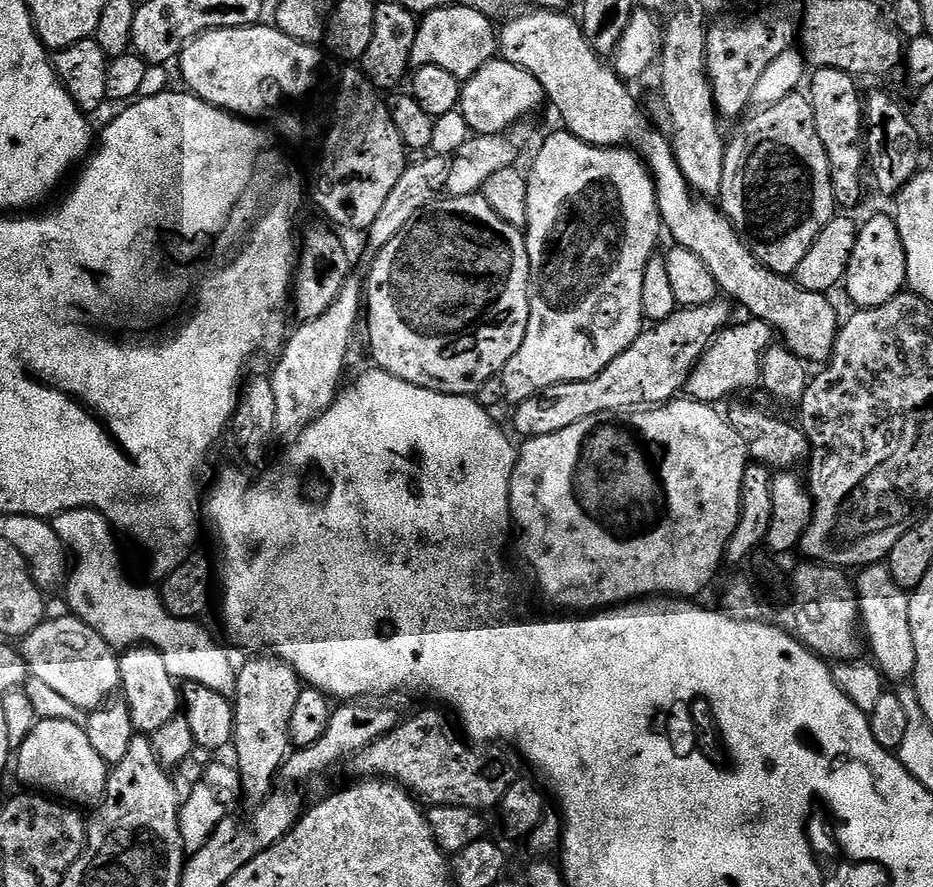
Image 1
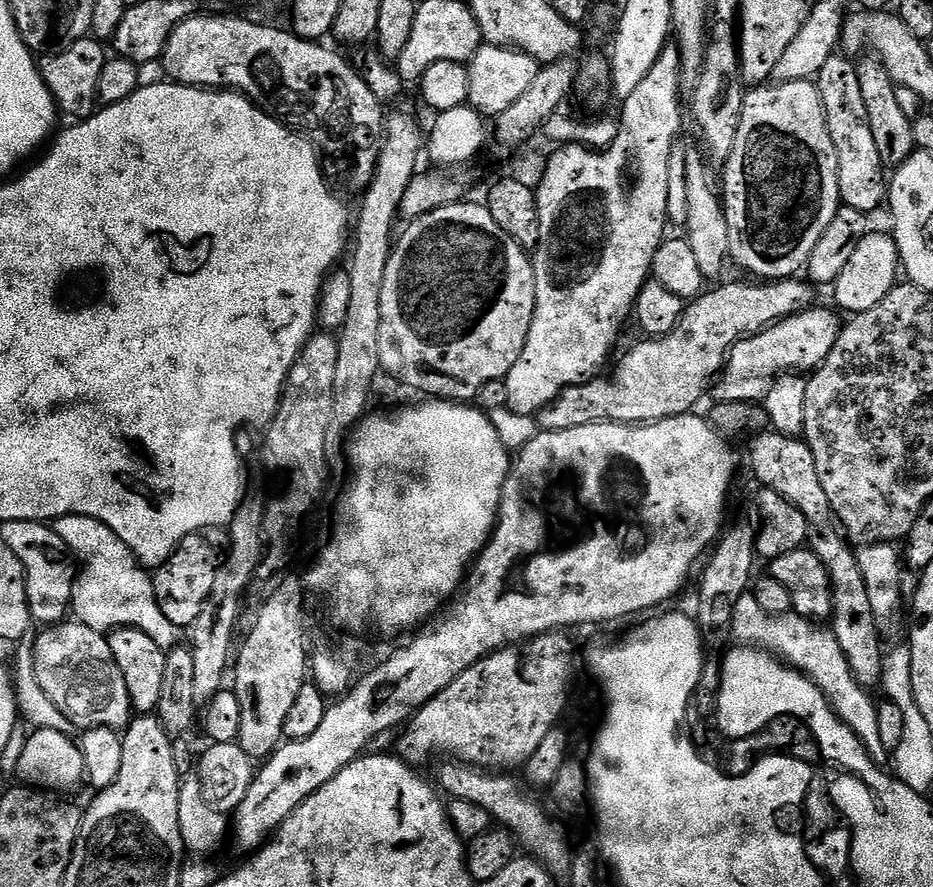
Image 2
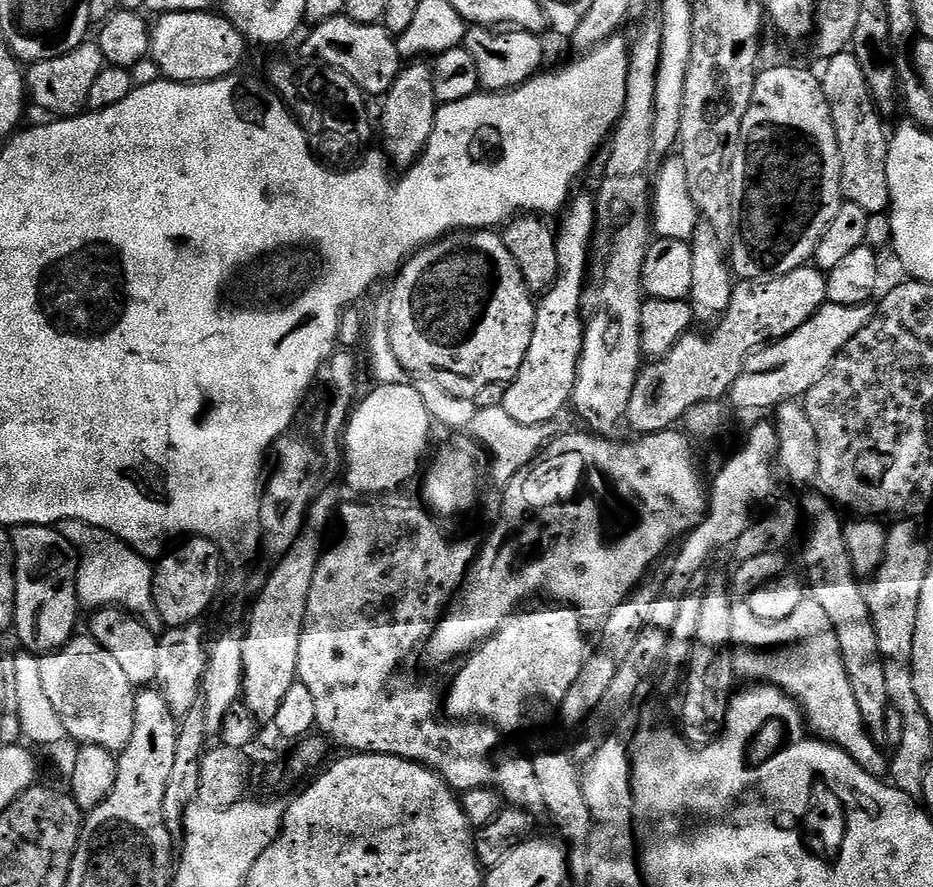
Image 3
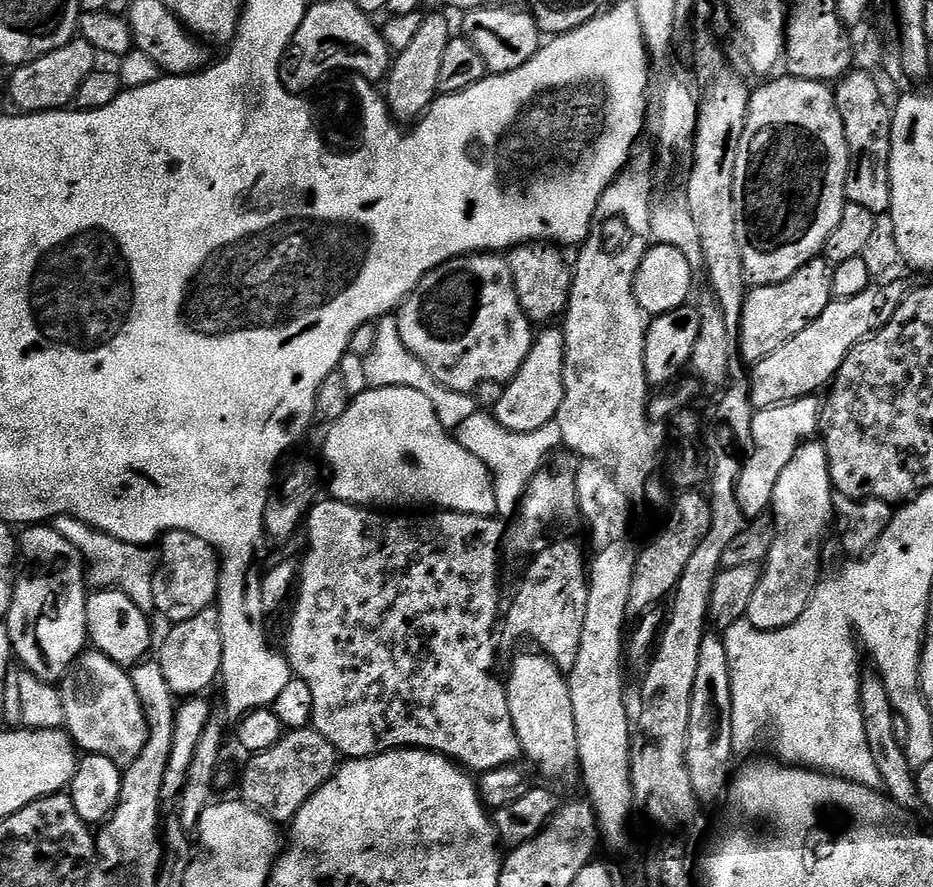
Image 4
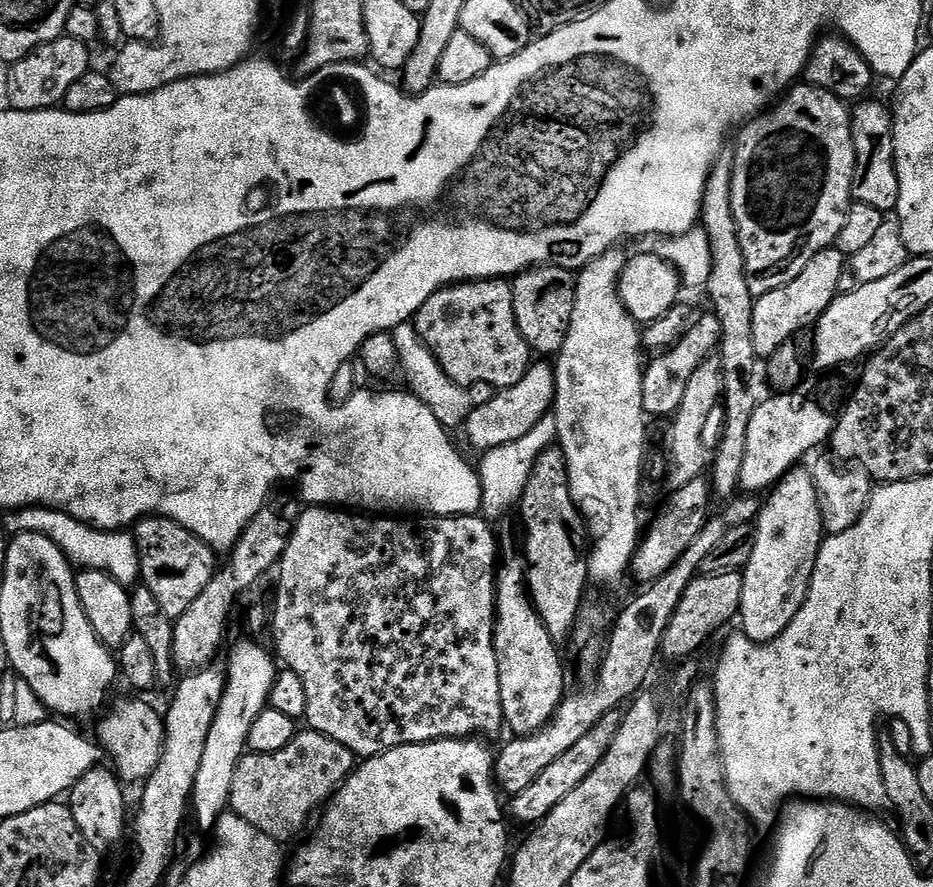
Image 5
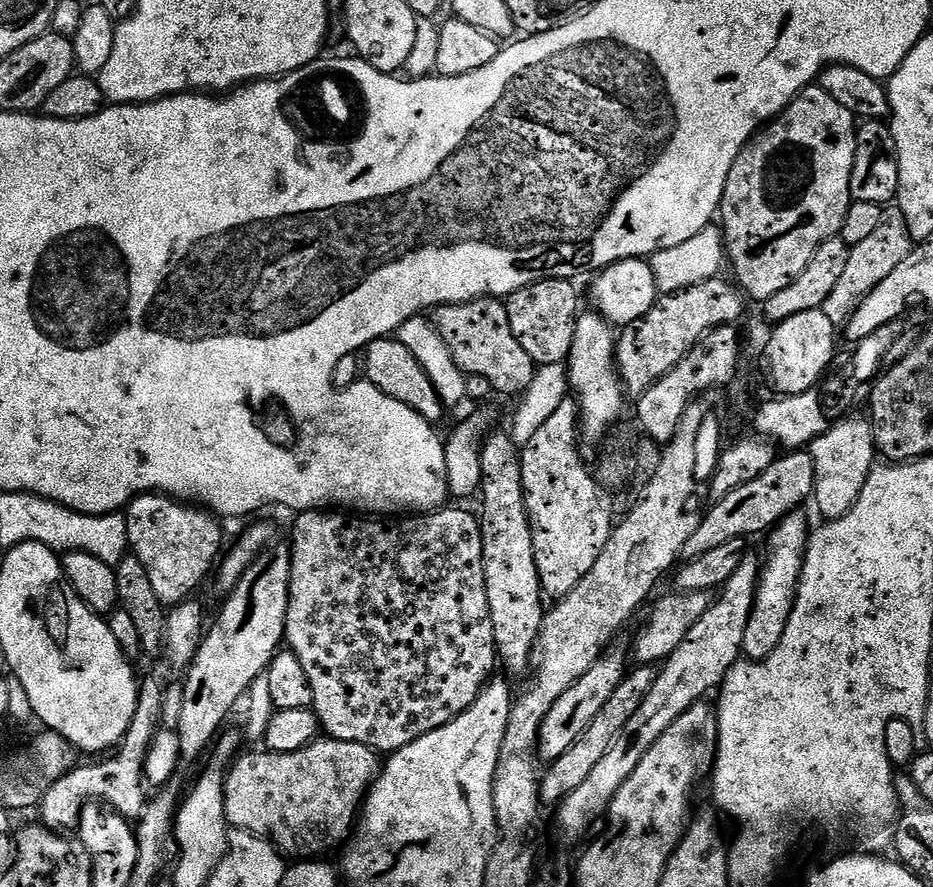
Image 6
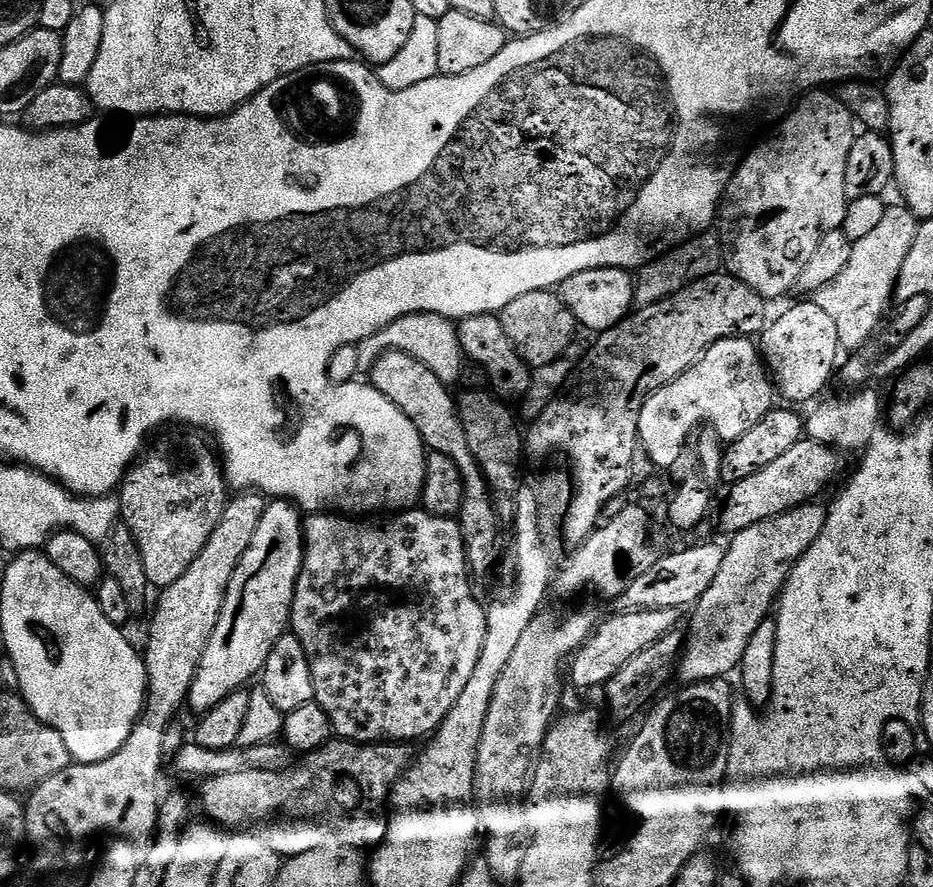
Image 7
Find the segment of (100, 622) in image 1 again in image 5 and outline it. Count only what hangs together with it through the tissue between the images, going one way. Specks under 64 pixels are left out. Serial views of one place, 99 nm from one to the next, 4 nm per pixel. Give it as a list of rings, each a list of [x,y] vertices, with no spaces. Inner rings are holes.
[[[18,508],[3,517],[9,533],[33,532],[50,538],[65,554],[73,565],[87,570],[93,568],[114,578],[119,584],[132,586],[141,579],[140,551],[136,545],[136,537],[131,531],[117,530],[106,532],[102,528],[91,528],[70,514],[59,512],[53,508]]]

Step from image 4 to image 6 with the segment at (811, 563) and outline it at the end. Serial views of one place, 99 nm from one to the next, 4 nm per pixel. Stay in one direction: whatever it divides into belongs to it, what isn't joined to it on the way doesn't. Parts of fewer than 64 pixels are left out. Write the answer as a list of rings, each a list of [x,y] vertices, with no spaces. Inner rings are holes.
[[[795,510],[785,516],[775,528],[771,529],[768,540],[768,557],[765,555],[760,570],[760,583],[756,585],[756,601],[750,614],[750,622],[746,622],[746,638],[742,638],[743,655],[750,660],[765,660],[774,654],[778,642],[782,642],[782,634],[786,630],[786,622],[794,610],[796,591],[800,585],[800,575],[804,565],[804,555],[808,549],[810,527],[805,513]]]

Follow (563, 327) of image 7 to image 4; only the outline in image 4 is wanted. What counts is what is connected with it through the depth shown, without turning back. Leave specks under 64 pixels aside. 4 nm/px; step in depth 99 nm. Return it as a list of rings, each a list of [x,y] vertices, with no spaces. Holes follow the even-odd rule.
[[[547,242],[520,244],[507,253],[508,269],[518,294],[518,302],[533,325],[548,326],[559,321],[568,311],[568,299],[572,289],[573,265],[563,256],[561,249]]]

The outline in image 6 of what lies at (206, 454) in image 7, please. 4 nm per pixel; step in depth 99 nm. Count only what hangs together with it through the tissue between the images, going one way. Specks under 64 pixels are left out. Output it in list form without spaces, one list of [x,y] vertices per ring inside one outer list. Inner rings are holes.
[[[158,492],[135,496],[126,509],[128,518],[128,547],[131,555],[146,566],[146,574],[162,604],[175,606],[184,603],[213,569],[221,555],[221,521],[211,511],[189,506]]]

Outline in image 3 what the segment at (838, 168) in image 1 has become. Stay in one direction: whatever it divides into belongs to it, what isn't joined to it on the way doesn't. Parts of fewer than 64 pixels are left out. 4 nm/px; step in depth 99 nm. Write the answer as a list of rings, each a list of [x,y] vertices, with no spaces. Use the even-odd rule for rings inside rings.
[[[845,50],[827,57],[828,64],[820,76],[820,84],[826,94],[826,102],[830,106],[830,118],[834,118],[834,134],[838,138],[838,150],[842,158],[842,197],[847,203],[862,206],[862,210],[871,213],[887,213],[892,199],[890,198],[890,182],[886,178],[886,158],[888,157],[889,129],[884,129],[885,117],[872,97],[870,86],[862,74],[861,63],[852,50]]]

